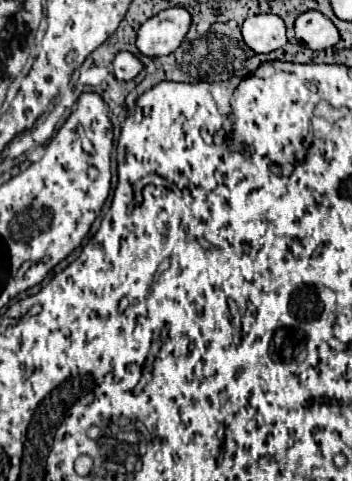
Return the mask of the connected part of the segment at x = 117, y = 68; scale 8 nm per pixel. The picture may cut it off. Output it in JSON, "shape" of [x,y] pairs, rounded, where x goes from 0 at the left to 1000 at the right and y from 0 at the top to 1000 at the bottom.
{"shape":[[[364,106],[335,110],[330,123],[318,127],[318,135],[324,135],[324,156],[341,168],[375,168],[403,148],[403,131],[392,127],[392,119],[381,119]]]}

